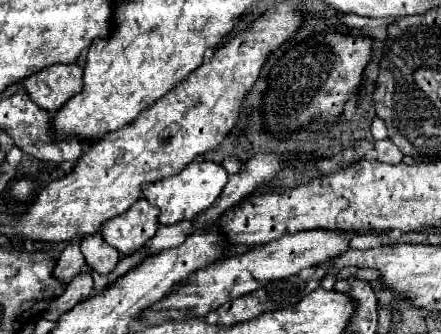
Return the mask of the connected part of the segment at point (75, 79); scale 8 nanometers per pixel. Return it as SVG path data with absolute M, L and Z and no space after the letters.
M55 64L31 74L23 80L23 86L39 108L57 112L69 98L81 92L83 68L77 64Z

